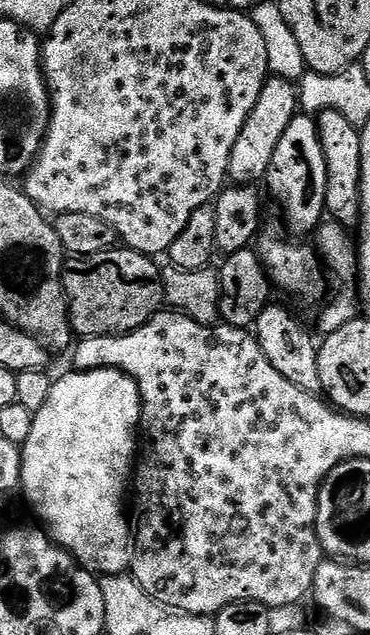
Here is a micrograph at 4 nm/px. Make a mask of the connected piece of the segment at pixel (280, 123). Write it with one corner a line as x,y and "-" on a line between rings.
276,78
266,80
259,94
259,102
255,102
255,110
247,114
247,122
243,122
243,130
239,130
239,139
231,149
231,162
227,162
228,179
234,185
257,186
264,181
283,133
287,131
287,126
291,126
291,118
298,114
299,92
294,81

